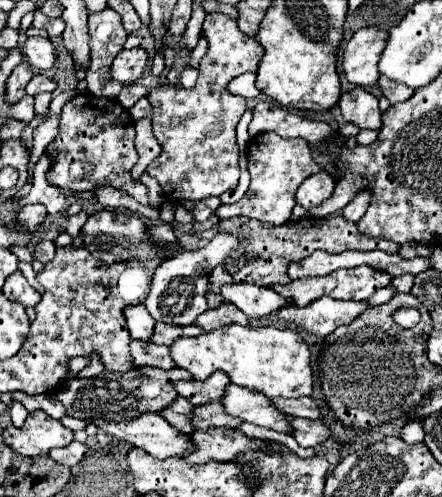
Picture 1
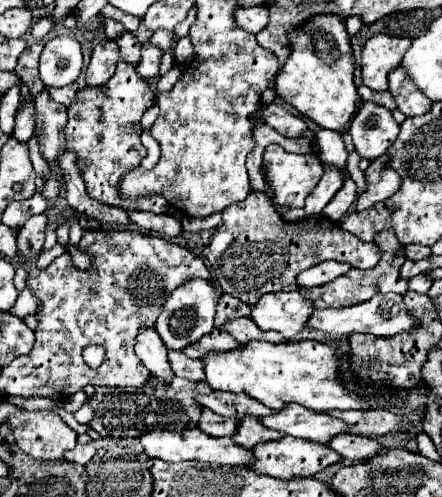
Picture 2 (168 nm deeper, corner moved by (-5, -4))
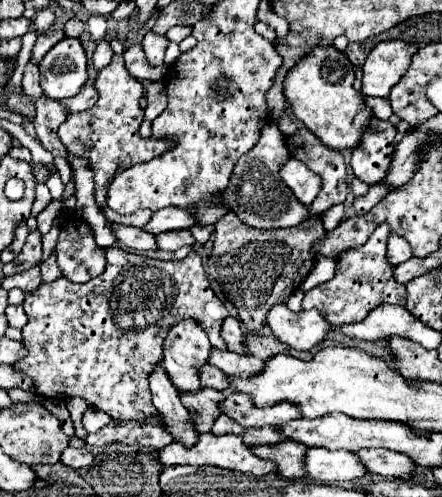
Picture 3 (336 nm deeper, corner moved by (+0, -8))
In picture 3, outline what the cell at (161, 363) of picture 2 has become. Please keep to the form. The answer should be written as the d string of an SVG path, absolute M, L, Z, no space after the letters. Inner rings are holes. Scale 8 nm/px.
M161 366L155 368L155 372L149 378L149 384L153 394L153 406L161 414L161 422L165 430L169 430L175 442L191 448L191 444L199 440L199 432L195 432L195 426L191 424L191 416L179 400L179 392L173 388L171 380L167 378Z

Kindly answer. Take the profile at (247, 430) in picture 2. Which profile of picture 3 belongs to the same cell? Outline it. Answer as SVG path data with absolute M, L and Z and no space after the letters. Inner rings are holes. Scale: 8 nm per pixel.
M285 440L275 446L257 446L251 450L263 460L275 462L279 466L279 478L295 480L307 476L303 468L303 452L307 452L305 444L299 444L295 440Z

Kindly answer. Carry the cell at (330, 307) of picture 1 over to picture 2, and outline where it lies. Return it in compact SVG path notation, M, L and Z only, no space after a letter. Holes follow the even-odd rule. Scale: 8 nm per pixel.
M376 294L374 298L366 300L364 304L354 304L348 308L328 308L328 310L314 310L308 318L308 326L326 334L334 336L348 336L352 332L370 332L376 336L394 336L398 332L412 330L416 326L416 320L408 314L402 296L400 294Z

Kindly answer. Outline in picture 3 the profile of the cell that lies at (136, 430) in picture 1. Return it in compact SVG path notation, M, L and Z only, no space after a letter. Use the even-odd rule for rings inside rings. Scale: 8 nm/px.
M211 432L201 434L199 442L193 448L185 448L179 442L173 442L165 448L159 450L159 460L165 466L175 466L175 464L191 464L191 466L217 466L217 468L227 468L227 470L237 470L237 472L251 472L253 476L265 476L269 472L277 472L275 464L271 464L271 460L263 460L259 456L255 456L251 452L251 448L247 444L243 444L243 440L239 440L239 436L235 434L225 434L225 436L215 436Z

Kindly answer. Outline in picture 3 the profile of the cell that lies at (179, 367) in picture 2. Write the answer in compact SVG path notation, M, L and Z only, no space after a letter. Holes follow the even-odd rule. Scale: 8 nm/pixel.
M205 364L205 366L201 368L199 378L201 378L201 382L203 382L207 388L227 390L227 376L225 376L219 368L215 368L215 366L211 366L211 364Z

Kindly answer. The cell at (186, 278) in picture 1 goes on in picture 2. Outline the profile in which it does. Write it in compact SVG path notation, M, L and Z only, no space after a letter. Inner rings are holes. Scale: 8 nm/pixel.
M190 280L188 284L182 284L180 288L174 288L164 302L164 308L156 320L156 332L160 334L162 342L170 350L180 350L196 340L200 340L204 334L210 334L214 330L214 310L220 300L222 292L214 282L208 280Z

